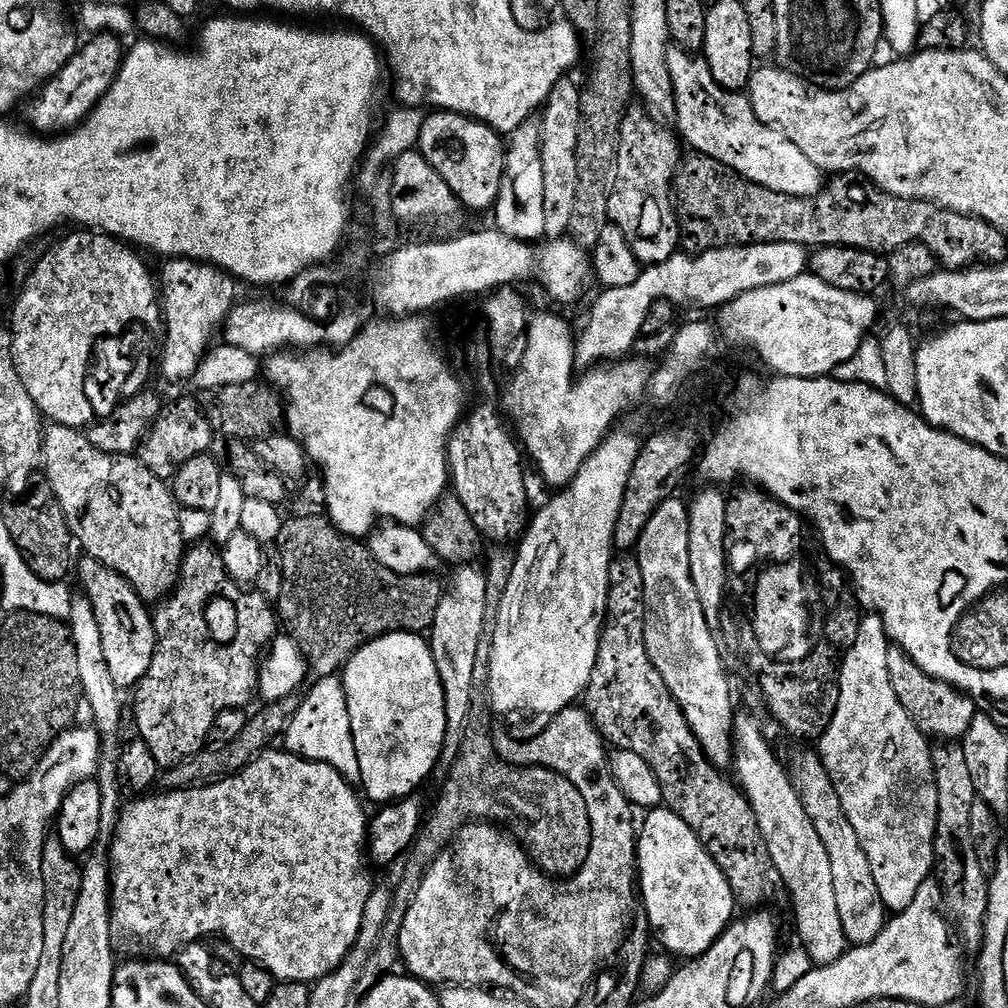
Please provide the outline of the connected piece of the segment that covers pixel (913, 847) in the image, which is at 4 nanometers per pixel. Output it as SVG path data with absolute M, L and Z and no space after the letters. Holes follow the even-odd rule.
M873 612L865 615L861 619L854 642L844 653L839 665L838 702L832 720L823 729L821 736L824 737L820 740L820 748L818 747L818 755L842 802L842 810L846 818L850 818L850 826L854 826L854 834L858 834L862 850L866 850L870 870L874 872L874 882L880 880L878 894L884 892L884 880L896 880L896 884L900 884L900 880L912 880L916 872L919 873L920 880L912 880L912 884L922 887L929 883L932 868L934 872L934 865L937 863L938 788L932 765L932 748L929 737L918 730L910 714L906 714L902 702L898 702L894 686L890 686L890 670L886 670L889 647L888 632L880 616ZM896 756L900 756L900 777L892 780Z

